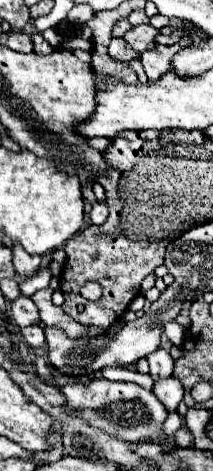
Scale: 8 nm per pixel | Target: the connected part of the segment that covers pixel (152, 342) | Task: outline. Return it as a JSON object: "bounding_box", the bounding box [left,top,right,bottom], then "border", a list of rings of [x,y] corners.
{"bounding_box":[44,312,164,378],"border":[[[148,312],[132,322],[126,322],[114,336],[98,336],[94,340],[72,340],[62,330],[44,326],[44,336],[48,344],[48,364],[60,370],[60,374],[74,376],[74,378],[86,376],[90,372],[98,372],[108,366],[114,368],[122,364],[134,364],[140,358],[152,354],[160,346],[162,326],[164,322],[156,320]]]}

